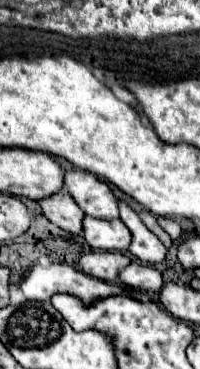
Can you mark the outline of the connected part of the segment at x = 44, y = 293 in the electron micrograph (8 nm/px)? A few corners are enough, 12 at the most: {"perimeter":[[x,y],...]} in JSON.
{"perimeter":[[70,264],[34,266],[18,288],[44,302],[64,292],[86,306],[128,288]]}

